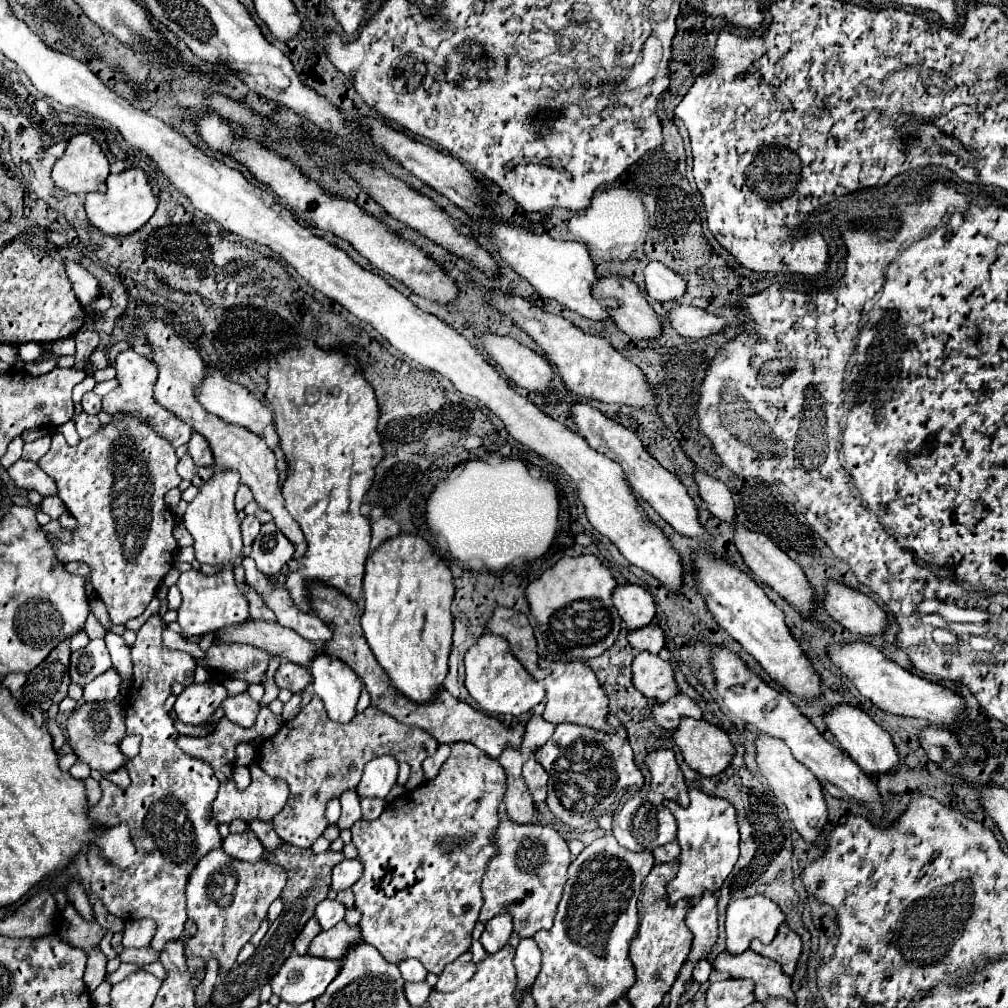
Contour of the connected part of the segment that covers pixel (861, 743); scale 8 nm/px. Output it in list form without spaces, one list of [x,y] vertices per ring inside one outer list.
[[[847,704],[837,706],[837,710],[833,710],[831,714],[825,716],[825,724],[835,734],[835,738],[843,746],[843,750],[847,750],[847,754],[861,766],[863,772],[877,776],[877,774],[893,772],[897,768],[899,752],[897,752],[891,736],[879,724],[875,724],[863,710],[859,710],[855,706],[847,706]]]

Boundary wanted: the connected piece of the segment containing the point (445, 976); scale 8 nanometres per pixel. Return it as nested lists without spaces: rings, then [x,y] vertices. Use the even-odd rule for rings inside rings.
[[[465,952],[455,962],[445,966],[445,970],[439,974],[435,990],[439,990],[439,992],[453,992],[461,984],[471,980],[473,974],[475,974],[475,962],[471,960],[471,954]]]

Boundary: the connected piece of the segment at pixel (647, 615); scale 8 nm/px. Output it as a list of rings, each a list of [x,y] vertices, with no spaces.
[[[637,584],[617,586],[613,592],[613,604],[629,630],[643,628],[655,618],[653,596]]]

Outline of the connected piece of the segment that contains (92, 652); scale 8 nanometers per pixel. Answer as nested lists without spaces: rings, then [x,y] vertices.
[[[91,640],[85,648],[71,654],[71,682],[73,684],[89,684],[99,674],[111,670],[111,656],[107,652],[105,640]]]

